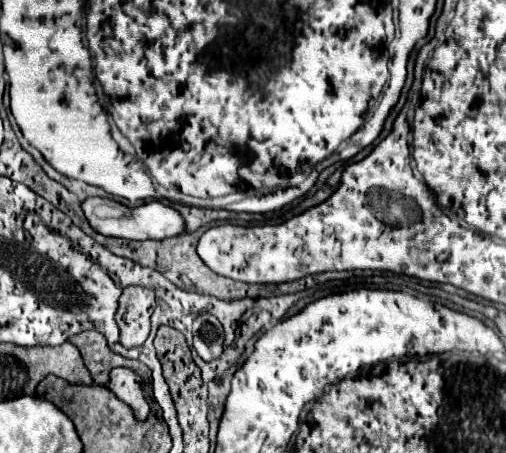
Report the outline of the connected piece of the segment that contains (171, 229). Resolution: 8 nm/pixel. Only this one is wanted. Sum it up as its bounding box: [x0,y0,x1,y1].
[82,197,186,239]

